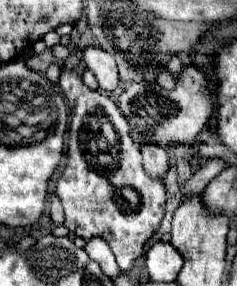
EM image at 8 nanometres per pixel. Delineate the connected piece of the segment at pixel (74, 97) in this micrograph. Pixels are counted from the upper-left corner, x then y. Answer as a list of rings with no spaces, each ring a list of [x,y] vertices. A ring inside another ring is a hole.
[[[63,70],[59,86],[73,114],[65,154],[67,160],[57,180],[57,194],[65,210],[65,226],[85,240],[91,236],[103,238],[111,246],[119,268],[129,270],[163,220],[163,182],[143,172],[141,152],[135,142],[131,142],[127,122],[123,122],[121,110],[109,96],[89,90],[75,70]]]

